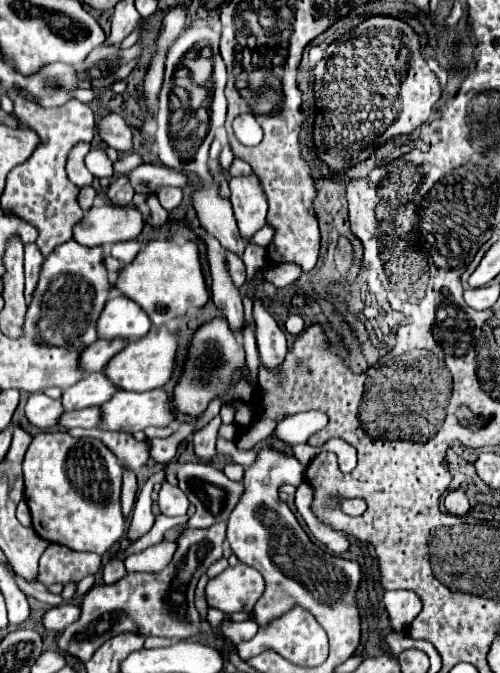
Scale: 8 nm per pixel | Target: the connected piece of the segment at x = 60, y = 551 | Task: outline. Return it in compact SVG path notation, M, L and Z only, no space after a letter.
M51 544L49 550L39 560L37 580L45 586L49 584L77 584L89 574L97 574L101 566L101 556L91 552L67 550L67 546Z

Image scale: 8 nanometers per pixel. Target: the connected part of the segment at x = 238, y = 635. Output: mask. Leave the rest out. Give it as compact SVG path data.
M247 620L247 622L229 622L229 624L223 626L223 634L231 642L239 644L239 642L245 642L245 640L253 638L257 634L257 626L251 620Z

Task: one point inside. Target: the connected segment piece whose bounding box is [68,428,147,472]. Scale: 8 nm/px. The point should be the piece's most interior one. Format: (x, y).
(132, 454)

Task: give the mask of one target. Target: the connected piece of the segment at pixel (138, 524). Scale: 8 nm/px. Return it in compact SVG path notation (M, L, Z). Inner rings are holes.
M147 480L145 486L141 488L139 496L137 496L137 504L135 504L135 510L133 510L133 518L131 518L131 526L127 530L127 536L131 540L137 540L141 538L143 534L149 532L149 528L153 526L153 510L151 510L151 488L153 488L153 482Z

